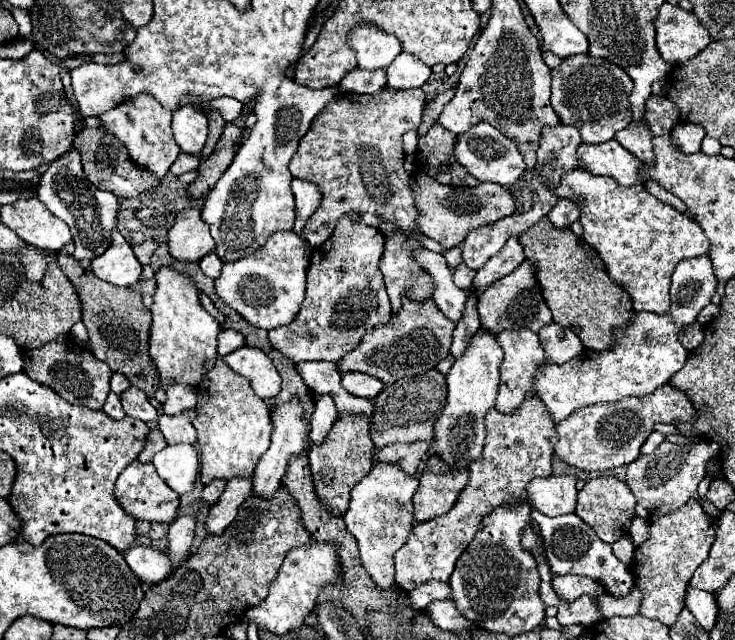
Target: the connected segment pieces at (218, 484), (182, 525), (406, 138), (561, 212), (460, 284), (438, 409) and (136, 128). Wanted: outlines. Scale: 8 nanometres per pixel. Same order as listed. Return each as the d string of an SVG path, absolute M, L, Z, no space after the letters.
M216 479L216 481L212 481L212 483L208 483L208 485L204 487L202 499L212 505L212 503L216 503L216 501L220 499L220 495L224 493L224 489L226 489L226 481L224 481L224 479Z
M186 517L186 519L176 519L170 525L168 531L168 555L174 563L174 567L178 567L178 563L184 563L184 559L190 555L190 547L194 541L194 529L196 529L196 519L194 517Z
M410 130L403 136L403 148L406 155L415 154L418 144L416 130Z
M560 197L558 203L554 205L554 209L548 213L548 219L556 225L556 227L570 227L580 215L578 203Z
M458 265L456 271L454 271L454 283L458 289L462 291L468 291L472 287L472 279L474 279L476 271L472 271L470 267L464 267L464 265Z
M430 369L424 375L400 379L390 387L384 387L380 395L374 399L374 423L370 429L372 441L378 449L390 443L412 443L412 441L432 441L434 439L434 425L446 407L446 377Z
M140 95L136 99L124 101L120 107L102 113L100 121L106 131L110 131L128 147L134 163L152 169L152 173L158 177L164 177L170 165L174 163L174 159L180 155L180 147L174 141L172 127L170 127L172 113L164 111L164 107L160 107L160 103L156 103L156 99L152 99L150 95Z

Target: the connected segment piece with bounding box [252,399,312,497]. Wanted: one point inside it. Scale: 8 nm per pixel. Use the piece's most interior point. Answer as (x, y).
(290, 437)

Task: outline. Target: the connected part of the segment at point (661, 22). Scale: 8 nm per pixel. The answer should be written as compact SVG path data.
M664 3L656 17L656 45L664 61L678 65L712 43L710 31L692 11Z

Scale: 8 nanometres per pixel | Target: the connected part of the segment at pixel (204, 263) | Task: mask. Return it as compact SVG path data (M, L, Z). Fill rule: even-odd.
M208 253L206 257L202 257L202 259L200 259L200 267L202 267L202 271L204 271L204 275L206 275L206 277L216 279L216 275L220 275L222 261L220 261L220 257L218 257L216 253Z

